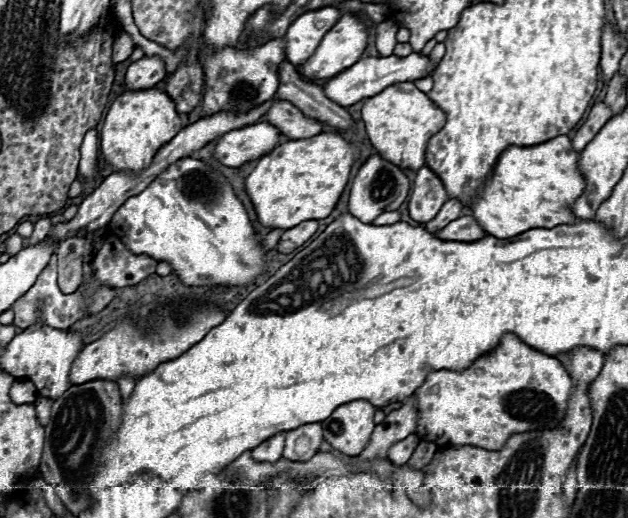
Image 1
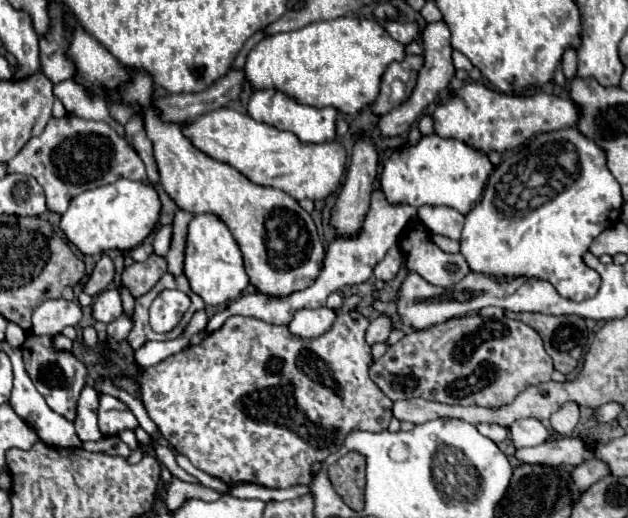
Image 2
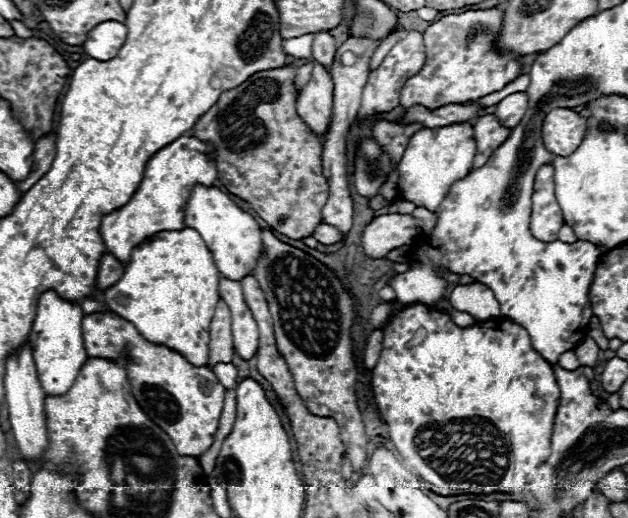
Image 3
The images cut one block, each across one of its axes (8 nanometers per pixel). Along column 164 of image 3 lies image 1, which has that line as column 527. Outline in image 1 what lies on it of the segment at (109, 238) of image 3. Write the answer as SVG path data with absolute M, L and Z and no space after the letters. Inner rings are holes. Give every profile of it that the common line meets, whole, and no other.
M556 136L536 146L508 146L500 154L482 190L470 200L468 204L470 216L474 216L474 220L482 226L486 234L506 236L506 238L518 236L518 232L526 232L526 228L554 228L558 224L572 224L576 218L570 206L584 192L584 186L586 186L584 176L578 170L578 158L580 154L572 150L568 136Z

